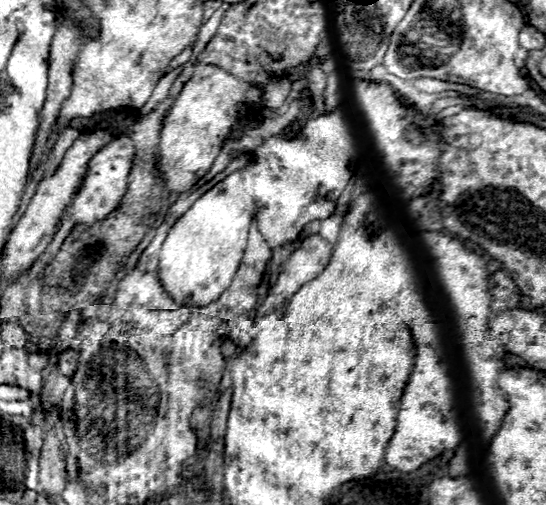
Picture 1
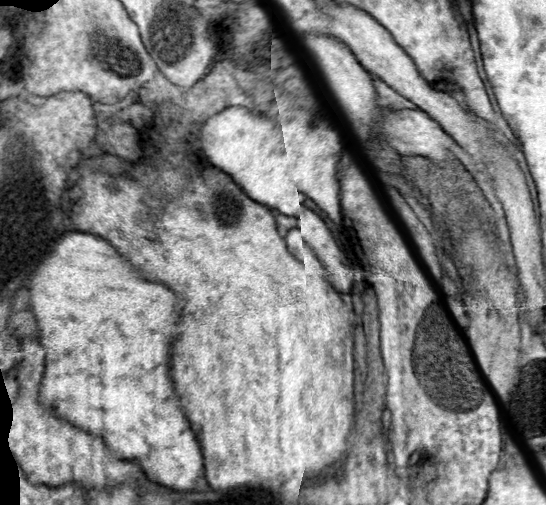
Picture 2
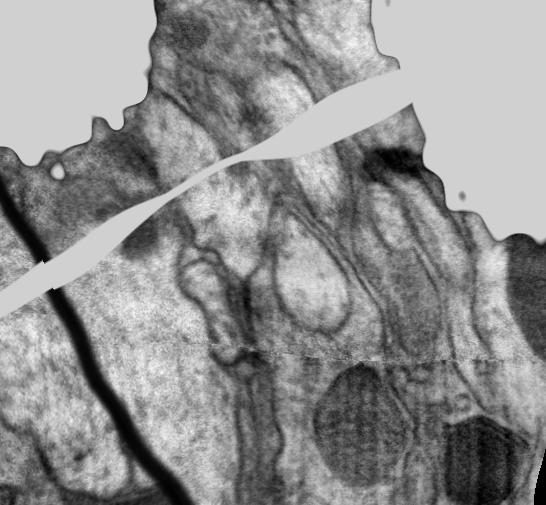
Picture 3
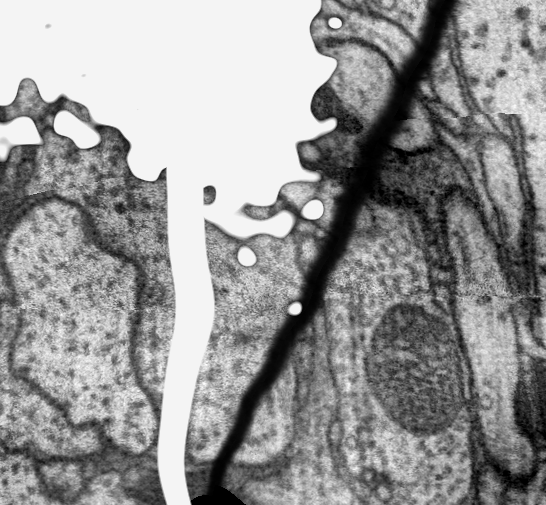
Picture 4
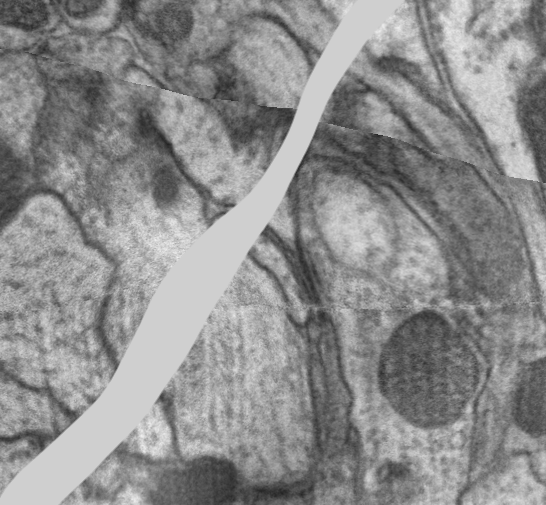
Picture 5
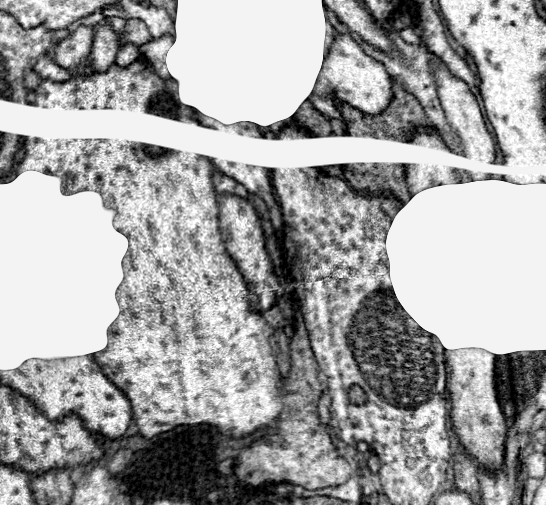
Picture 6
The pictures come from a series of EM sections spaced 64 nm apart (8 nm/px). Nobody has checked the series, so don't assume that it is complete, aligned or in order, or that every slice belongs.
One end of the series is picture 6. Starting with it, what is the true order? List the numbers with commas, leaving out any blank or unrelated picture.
6, 4, 2, 5, 3, 1

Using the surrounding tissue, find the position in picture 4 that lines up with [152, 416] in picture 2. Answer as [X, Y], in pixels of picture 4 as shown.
[117, 385]

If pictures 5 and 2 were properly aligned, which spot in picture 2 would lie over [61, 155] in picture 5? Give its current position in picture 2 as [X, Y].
[100, 197]

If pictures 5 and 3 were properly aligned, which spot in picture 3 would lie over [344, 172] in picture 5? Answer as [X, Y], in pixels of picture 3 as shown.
[311, 237]

